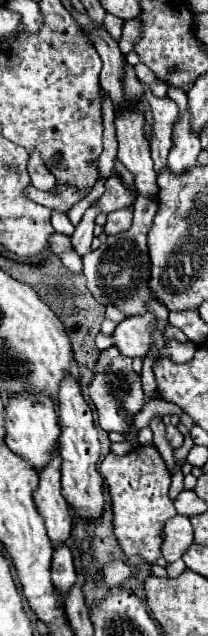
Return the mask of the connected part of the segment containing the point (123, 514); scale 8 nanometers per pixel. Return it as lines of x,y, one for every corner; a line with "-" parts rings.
140,445
126,455
108,453
100,465
100,473
104,475
114,509
114,535
122,547
122,551
132,557
138,555
148,563
156,563
162,557
162,527
164,523
176,515
174,503
168,497
170,489
170,473
166,465
162,465
160,453
152,445

